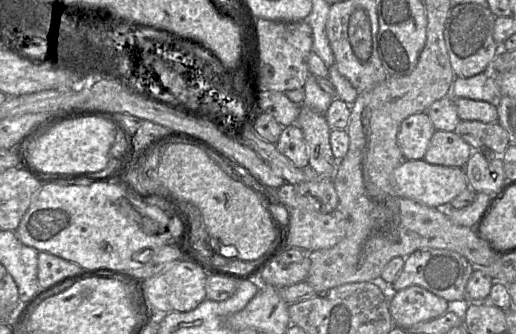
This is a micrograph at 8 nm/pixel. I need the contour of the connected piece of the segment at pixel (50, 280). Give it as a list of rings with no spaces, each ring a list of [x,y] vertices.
[[[39,251],[38,253],[37,279],[40,288],[51,286],[81,270],[82,268],[78,264],[49,252]]]

